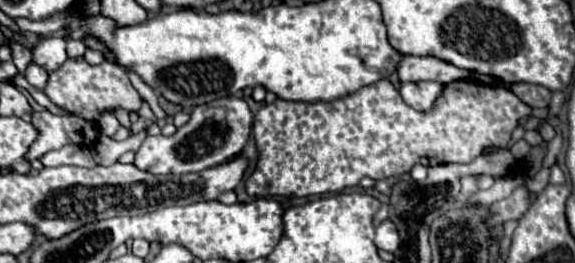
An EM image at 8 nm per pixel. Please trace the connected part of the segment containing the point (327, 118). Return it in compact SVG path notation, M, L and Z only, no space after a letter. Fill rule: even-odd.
M379 80L371 86L361 88L359 92L345 96L341 100L333 100L333 102L319 102L319 104L307 104L307 102L285 102L285 100L275 100L269 106L263 106L257 114L255 114L255 122L253 122L253 134L257 140L257 148L259 148L259 164L255 174L245 182L247 184L247 194L261 198L261 196L311 196L311 194L327 194L327 192L341 192L343 188L353 188L359 184L359 180L363 176L369 176L373 180L383 180L383 178L391 178L391 176L399 176L409 172L409 168L413 164L425 164L425 166L437 166L437 164L449 164L449 162L471 162L475 160L481 150L485 146L501 146L505 148L513 130L519 126L519 120L531 116L531 106L525 104L523 100L519 100L509 88L505 86L485 86L485 84L477 84L477 82L467 82L467 80L459 80L459 82L451 82L443 88L443 96L439 98L439 104L435 104L435 108L431 112L417 112L411 106L407 106L401 98L401 94L393 88L393 84L389 80Z

